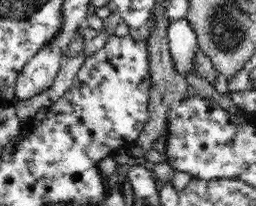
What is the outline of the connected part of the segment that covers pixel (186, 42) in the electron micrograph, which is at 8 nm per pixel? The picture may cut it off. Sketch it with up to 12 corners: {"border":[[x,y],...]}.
{"border":[[185,18],[167,26],[174,67],[193,74],[197,35]]}

